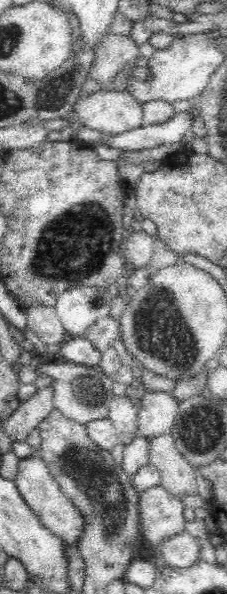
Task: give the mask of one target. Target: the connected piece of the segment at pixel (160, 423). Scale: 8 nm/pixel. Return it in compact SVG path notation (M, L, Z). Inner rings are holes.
M147 392L136 401L138 406L135 436L155 438L171 432L179 402L169 392Z

